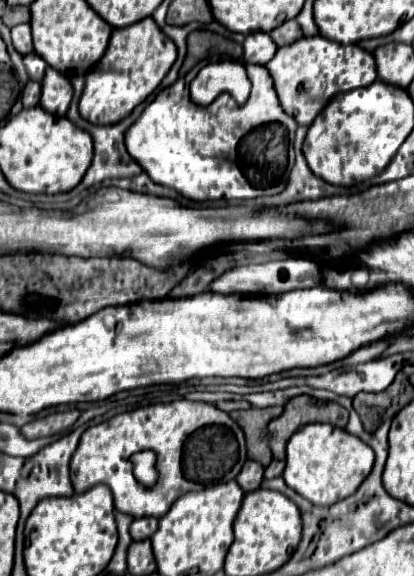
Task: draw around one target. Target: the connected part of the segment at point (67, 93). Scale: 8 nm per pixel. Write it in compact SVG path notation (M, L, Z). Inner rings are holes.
M49 67L41 83L39 105L57 117L65 117L71 99L73 99L73 85L69 83L69 79L63 73Z

